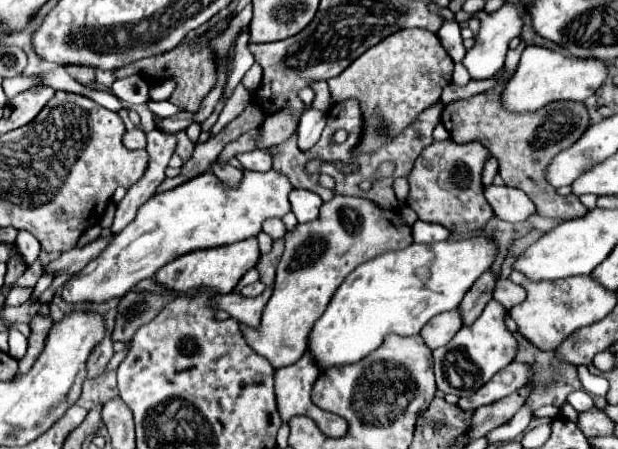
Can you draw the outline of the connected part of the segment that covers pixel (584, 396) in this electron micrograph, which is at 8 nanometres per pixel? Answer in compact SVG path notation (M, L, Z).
M573 391L569 397L567 397L569 405L577 411L577 413L585 413L585 411L591 411L595 405L593 405L593 399L589 393L585 391Z

